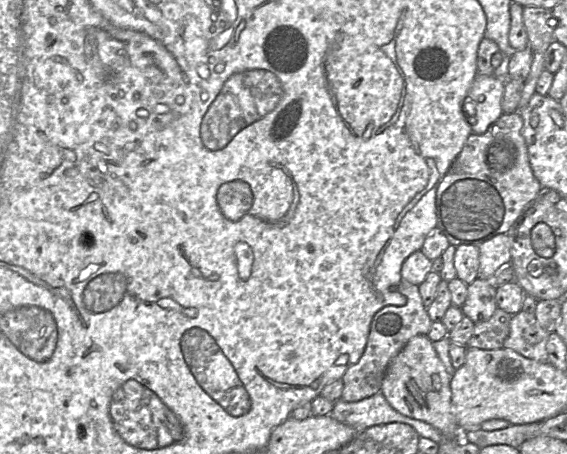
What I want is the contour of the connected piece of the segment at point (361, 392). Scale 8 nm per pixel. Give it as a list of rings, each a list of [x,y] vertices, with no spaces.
[[[404,279],[398,285],[398,291],[406,298],[402,306],[387,305],[372,318],[370,331],[364,352],[358,362],[351,365],[342,376],[343,390],[341,399],[345,402],[356,402],[380,392],[386,370],[393,358],[402,350],[408,341],[417,335],[426,335],[432,320],[424,307],[419,287]]]

